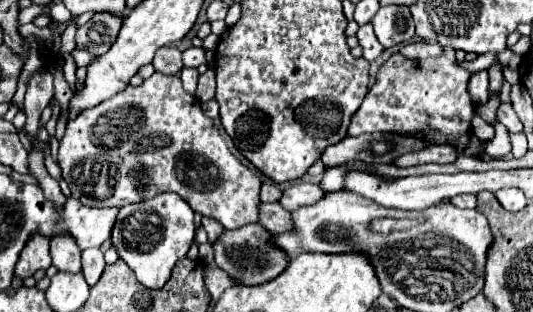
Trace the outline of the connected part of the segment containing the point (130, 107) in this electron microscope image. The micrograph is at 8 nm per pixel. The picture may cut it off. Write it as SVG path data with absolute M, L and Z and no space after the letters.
M154 72L138 88L128 86L98 106L82 110L78 118L68 122L58 152L62 178L70 186L72 198L80 200L84 206L126 206L168 190L180 194L194 212L220 220L226 230L256 222L262 180L244 164L240 164L238 170L236 158L228 150L212 118L204 116L200 106L200 100L182 88L178 76Z

